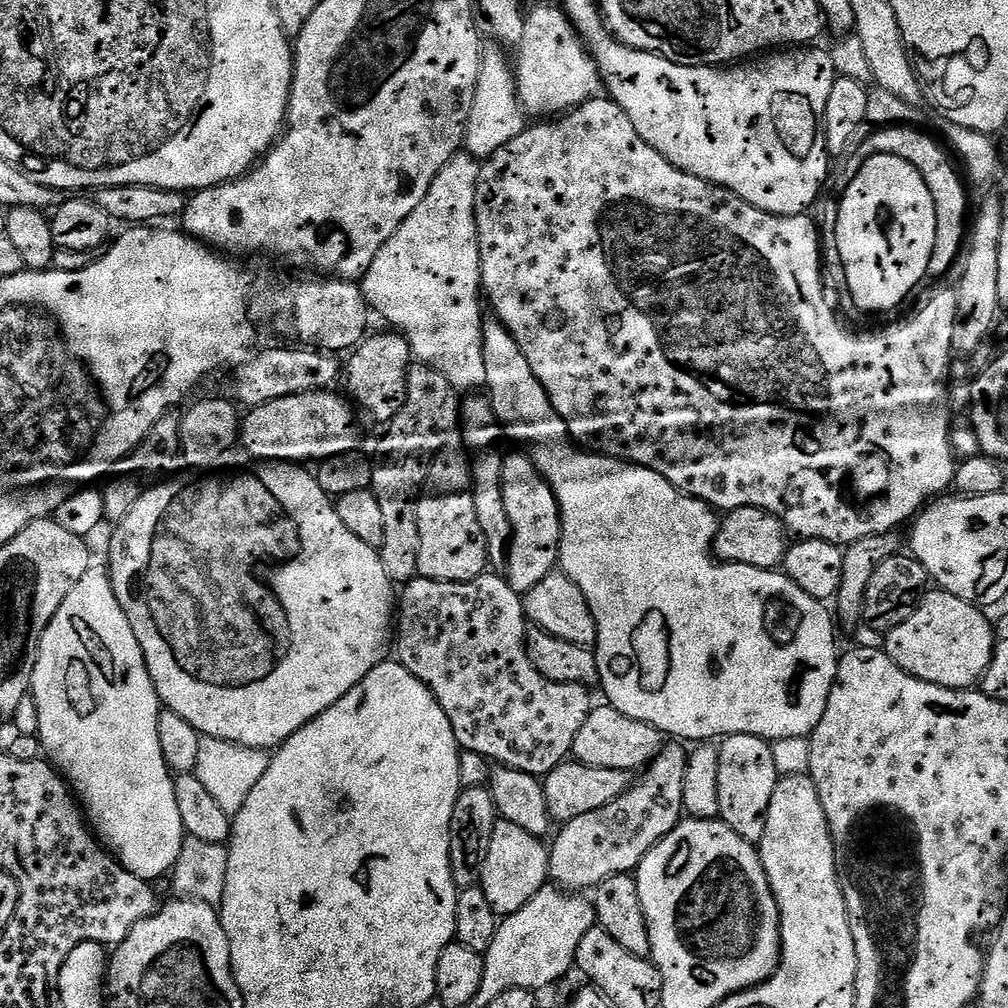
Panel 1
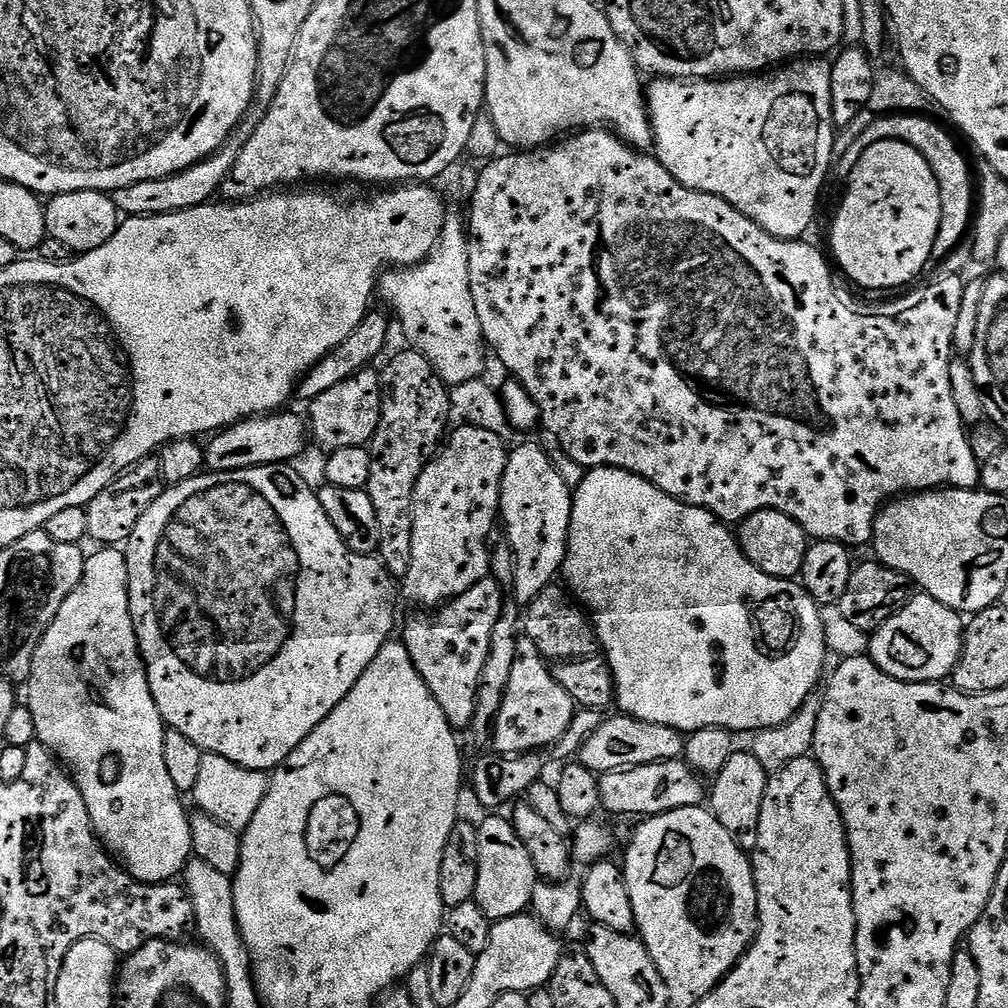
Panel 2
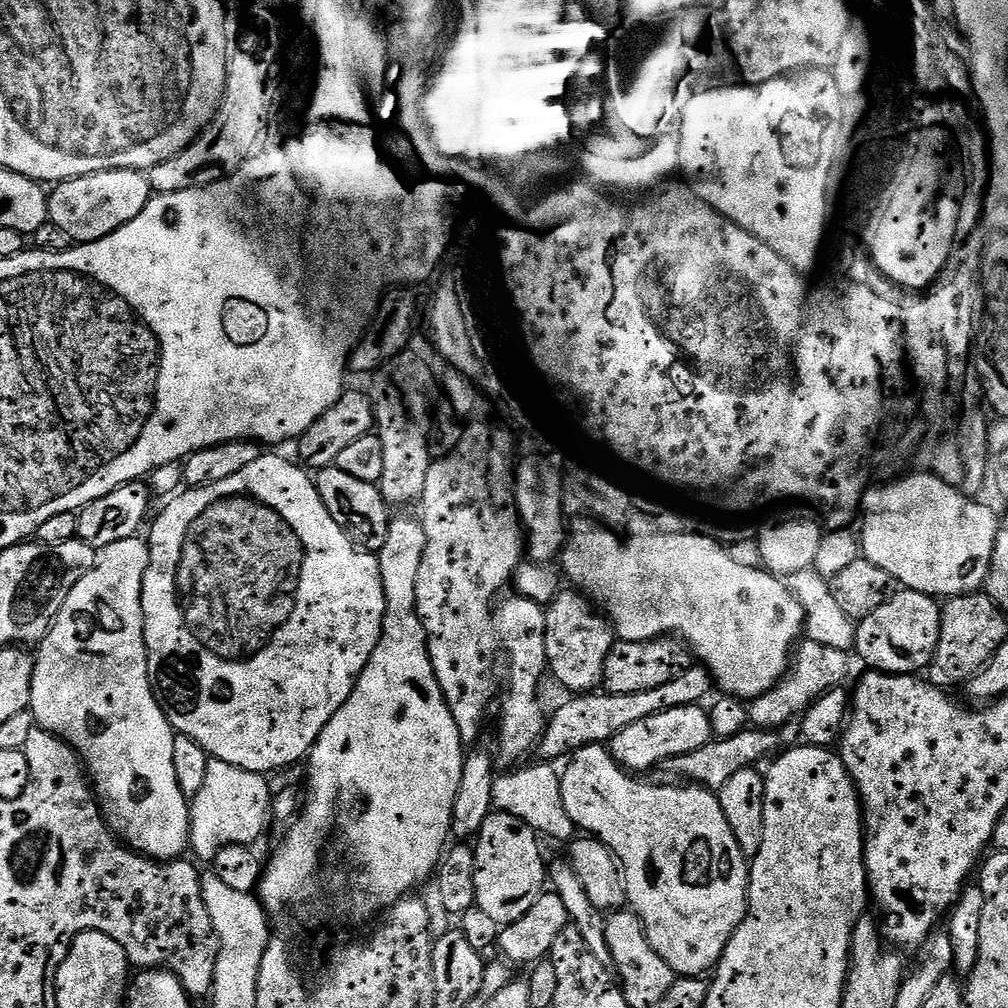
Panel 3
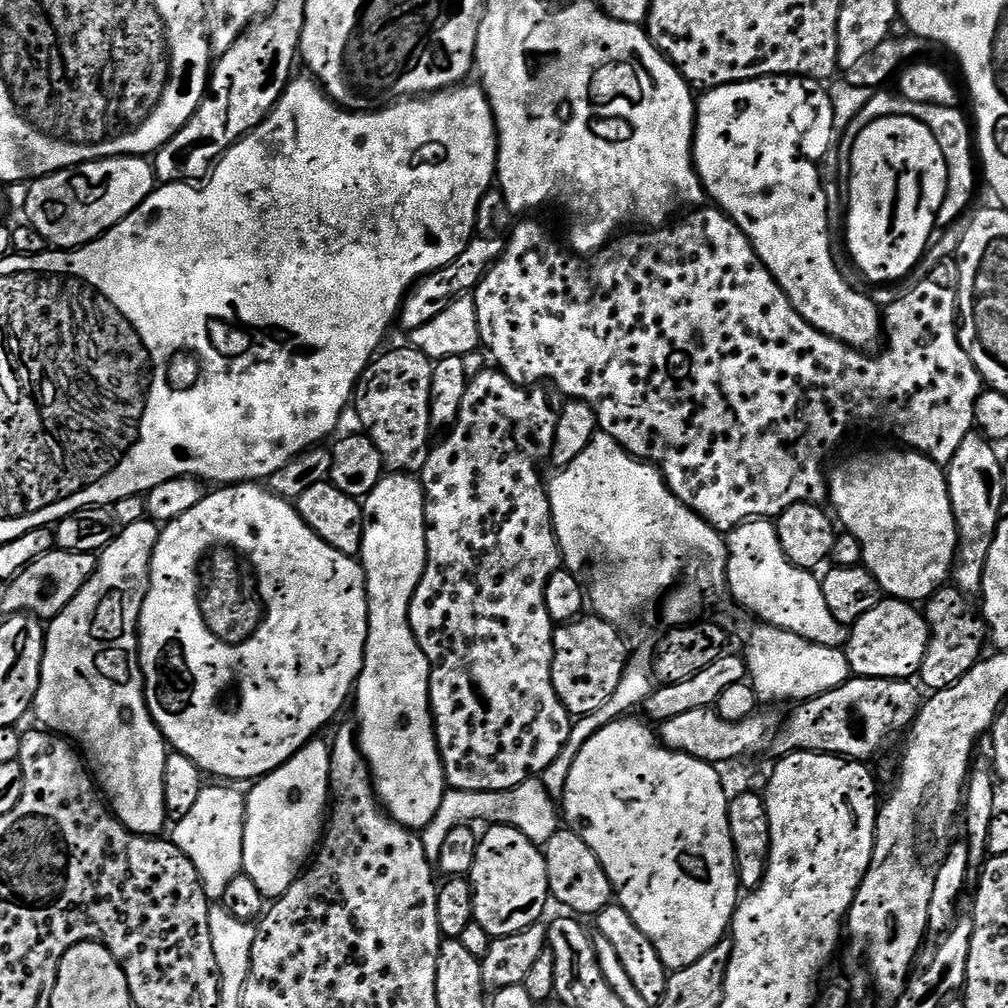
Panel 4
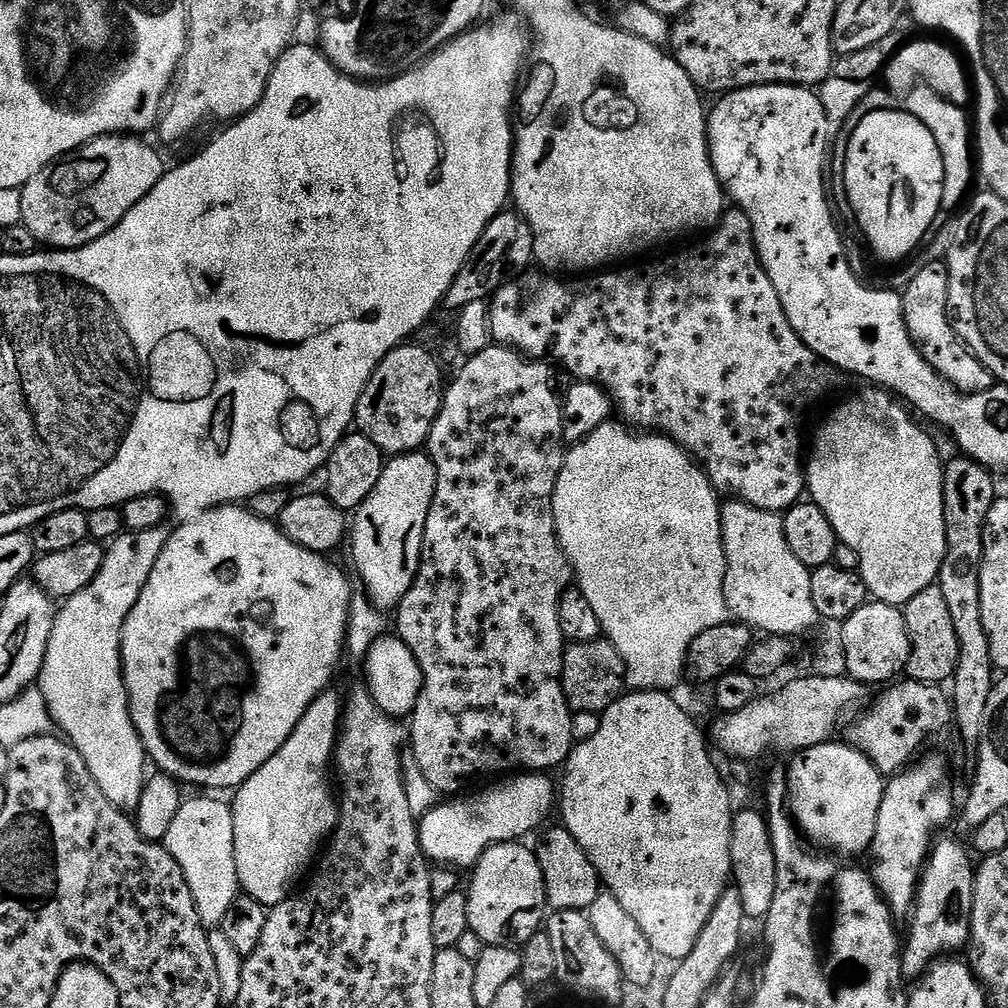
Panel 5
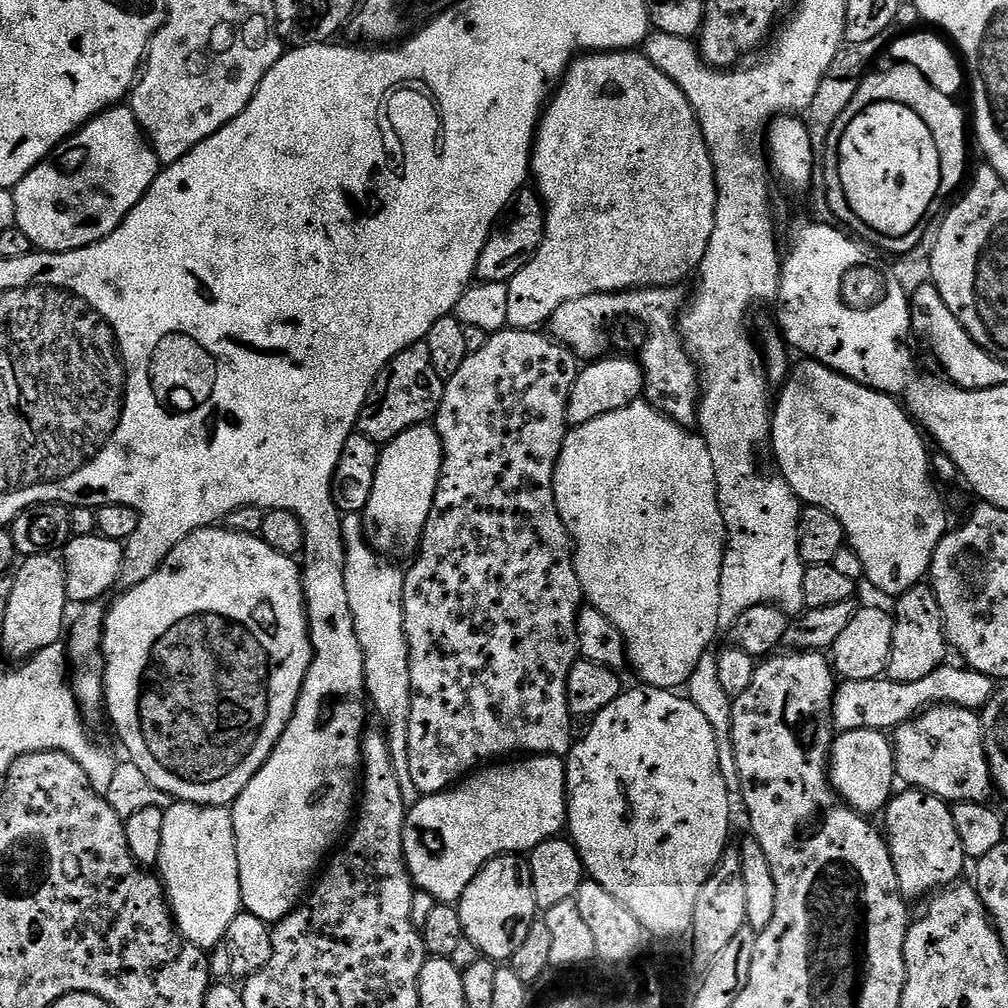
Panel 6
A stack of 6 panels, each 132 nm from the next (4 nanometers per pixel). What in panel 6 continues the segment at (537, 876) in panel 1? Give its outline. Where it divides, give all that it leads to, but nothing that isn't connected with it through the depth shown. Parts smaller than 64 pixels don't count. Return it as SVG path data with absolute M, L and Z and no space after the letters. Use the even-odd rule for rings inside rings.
M509 854L496 856L486 862L480 873L470 882L470 886L466 886L458 907L464 939L474 942L481 957L497 962L511 961L514 950L522 946L532 921L538 916L527 859Z

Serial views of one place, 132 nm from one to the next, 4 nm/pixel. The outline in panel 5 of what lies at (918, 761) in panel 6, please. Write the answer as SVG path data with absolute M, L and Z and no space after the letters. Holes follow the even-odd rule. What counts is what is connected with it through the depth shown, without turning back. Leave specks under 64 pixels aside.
M904 678L881 692L884 693L876 701L873 699L849 726L846 740L859 752L866 754L866 758L870 758L881 776L891 778L903 772L921 755L919 752L927 746L928 740L942 735L947 728L951 729L954 717L952 701L943 687Z

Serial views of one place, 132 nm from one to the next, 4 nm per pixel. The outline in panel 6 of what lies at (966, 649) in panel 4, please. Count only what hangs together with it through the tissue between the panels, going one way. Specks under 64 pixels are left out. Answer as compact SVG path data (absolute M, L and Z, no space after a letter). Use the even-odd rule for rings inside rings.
M921 582L911 588L909 592L903 592L902 595L895 601L896 612L892 616L892 653L888 659L887 679L894 682L918 682L918 678L926 678L926 674L934 674L934 670L938 670L947 660L944 660L950 653L950 645L947 638L944 636L944 619L942 618L942 610L938 606L938 598L932 593L931 587L927 583Z

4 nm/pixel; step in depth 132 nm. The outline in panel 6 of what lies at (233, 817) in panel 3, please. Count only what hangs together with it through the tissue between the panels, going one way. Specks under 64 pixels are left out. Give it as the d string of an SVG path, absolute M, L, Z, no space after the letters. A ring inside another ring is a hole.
M183 802L169 803L164 808L158 875L164 881L164 891L168 894L168 906L172 909L172 918L176 921L177 933L188 944L205 950L212 950L217 944L223 944L230 922L234 922L234 918L242 911L242 890L238 878L238 850L231 807L215 808Z

